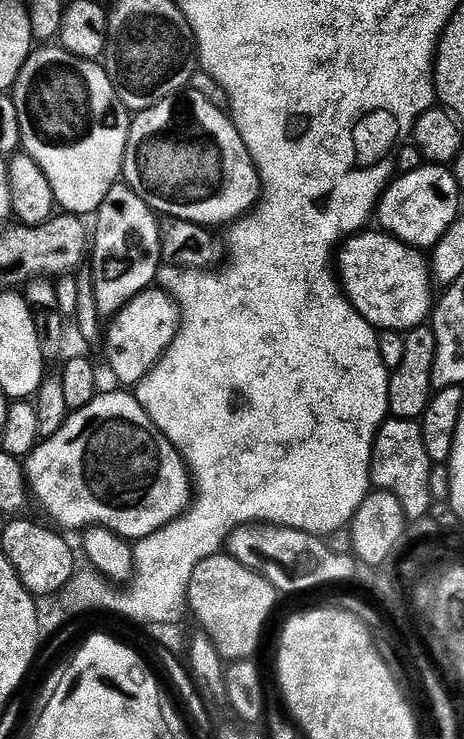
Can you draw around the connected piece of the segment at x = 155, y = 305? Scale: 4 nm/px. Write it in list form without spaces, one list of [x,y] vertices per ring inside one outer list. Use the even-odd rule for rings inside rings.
[[[153,286],[147,292],[135,296],[118,315],[111,317],[109,324],[112,325],[109,328],[107,325],[106,328],[108,364],[112,367],[113,374],[124,383],[121,385],[135,386],[164,357],[164,351],[176,337],[176,331],[180,328],[180,309],[177,308],[175,301],[167,292]]]

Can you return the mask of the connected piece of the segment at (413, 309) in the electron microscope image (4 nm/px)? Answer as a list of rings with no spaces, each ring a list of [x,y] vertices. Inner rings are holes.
[[[383,230],[368,231],[361,231],[345,240],[338,252],[338,276],[348,301],[356,307],[358,314],[362,314],[362,318],[369,320],[377,330],[403,334],[410,328],[421,327],[434,308],[434,277],[425,253]]]

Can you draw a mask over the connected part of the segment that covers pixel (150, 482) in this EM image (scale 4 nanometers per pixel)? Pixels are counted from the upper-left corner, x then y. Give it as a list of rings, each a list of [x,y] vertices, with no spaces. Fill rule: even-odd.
[[[120,390],[124,392],[104,392],[97,394],[88,405],[82,409],[73,411],[68,419],[64,421],[62,430],[58,430],[58,434],[53,436],[47,435],[37,444],[36,449],[26,458],[26,475],[31,491],[40,499],[40,504],[57,520],[55,523],[61,529],[78,528],[84,530],[91,525],[100,525],[106,527],[117,535],[123,537],[129,542],[145,540],[150,534],[154,534],[158,530],[166,527],[171,520],[177,520],[183,516],[189,507],[190,501],[194,496],[194,484],[190,479],[190,469],[184,460],[180,457],[180,451],[166,438],[166,434],[162,434],[158,430],[158,426],[154,426],[154,422],[150,418],[150,414],[146,414],[146,410],[136,401],[135,395],[128,390]]]

